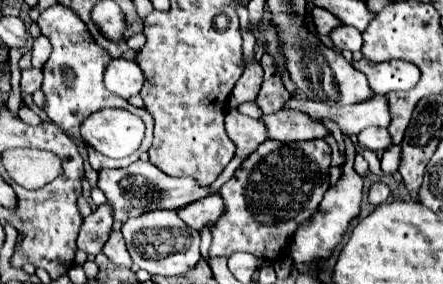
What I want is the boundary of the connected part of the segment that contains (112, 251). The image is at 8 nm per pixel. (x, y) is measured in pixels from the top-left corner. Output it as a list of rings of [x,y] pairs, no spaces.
[[[111,232],[107,244],[103,246],[103,254],[107,254],[107,258],[119,266],[131,266],[131,256],[127,252],[121,232]]]

